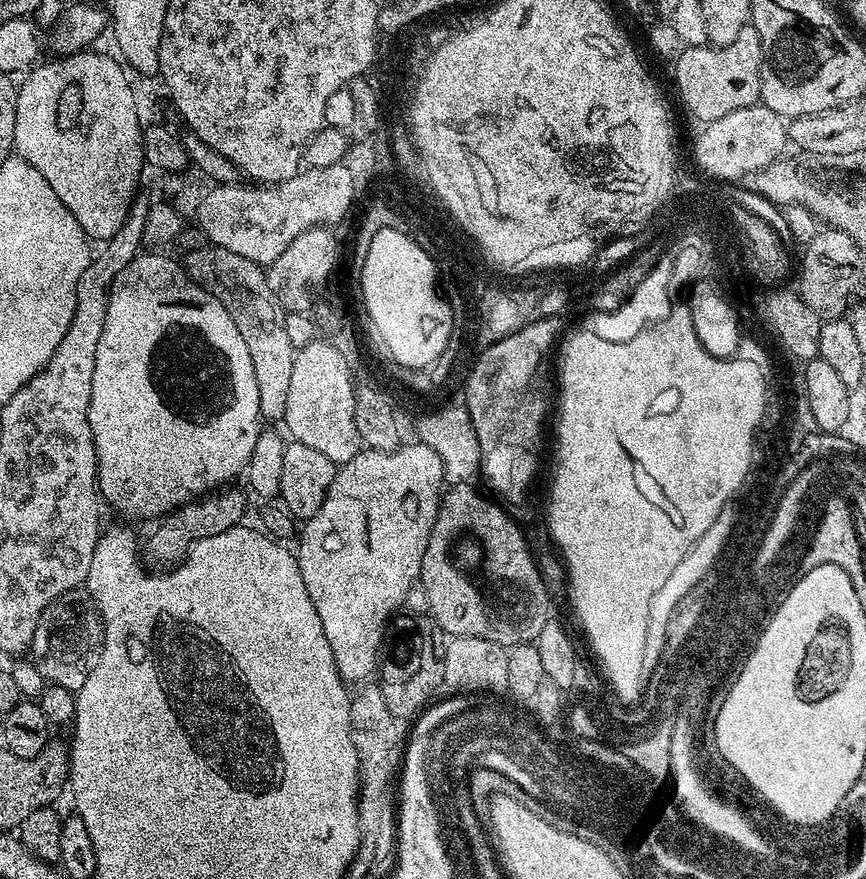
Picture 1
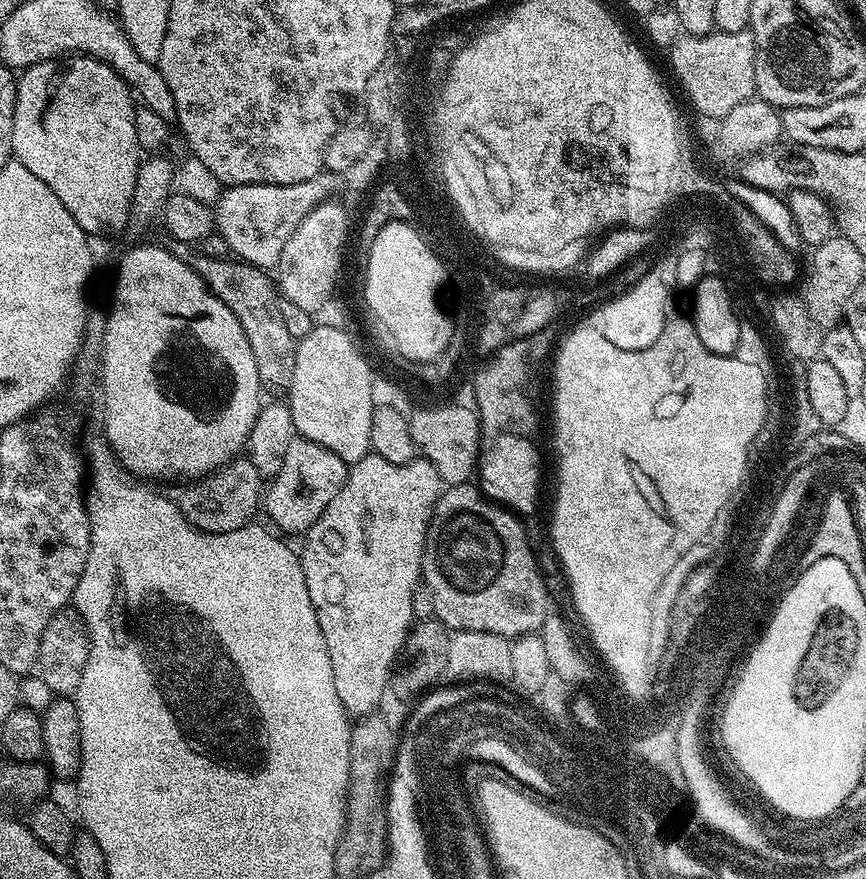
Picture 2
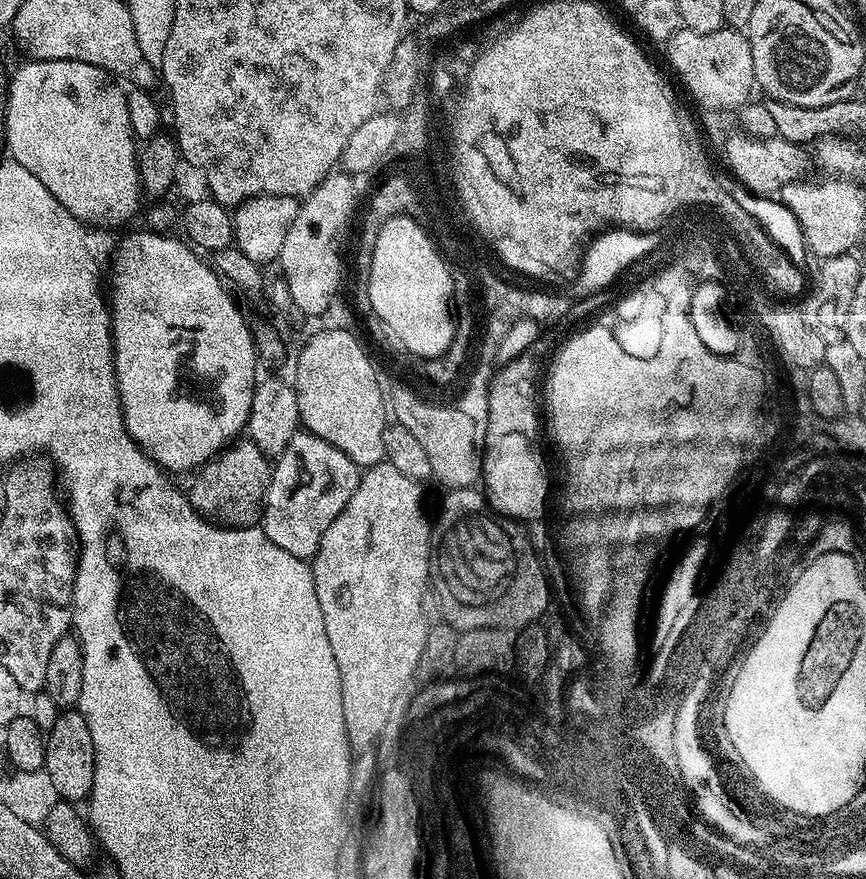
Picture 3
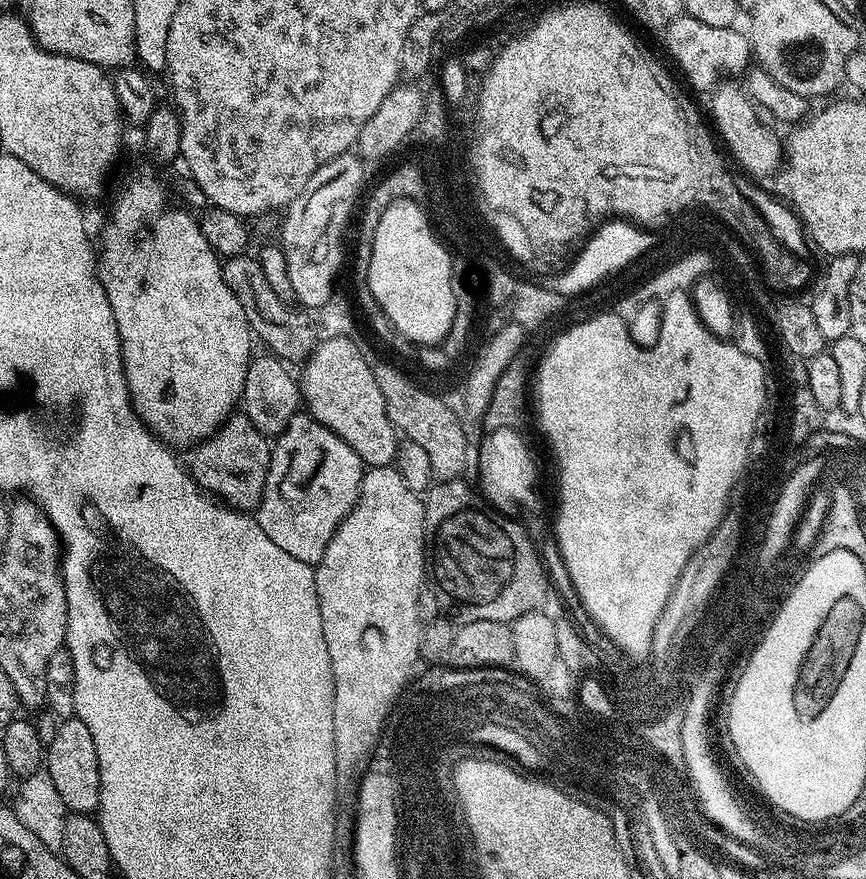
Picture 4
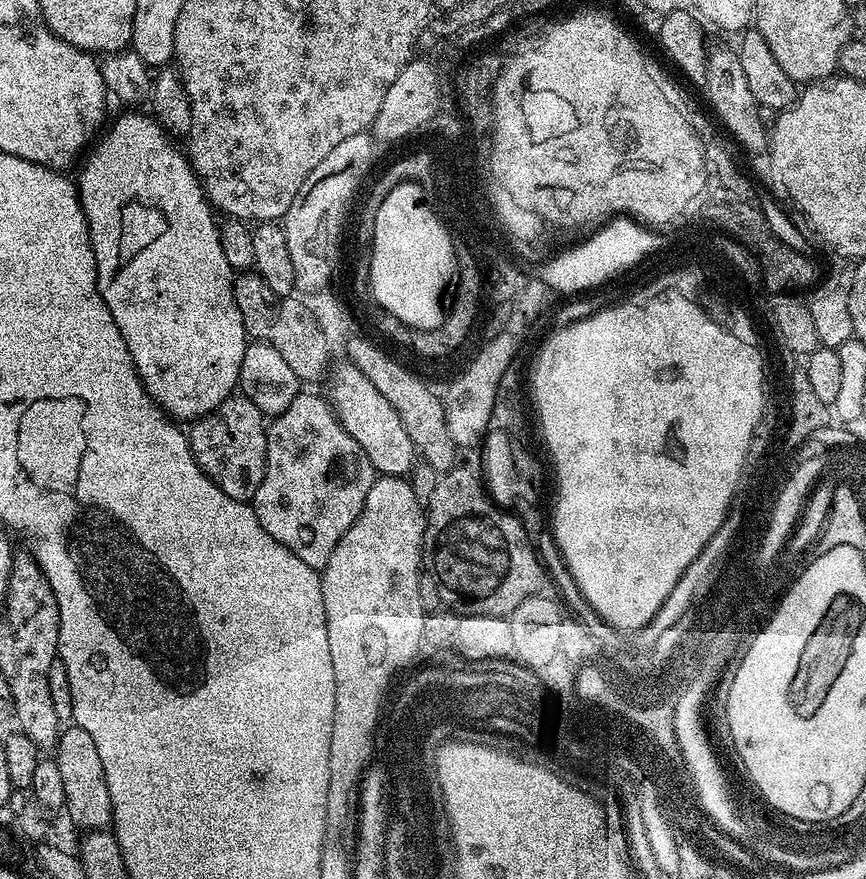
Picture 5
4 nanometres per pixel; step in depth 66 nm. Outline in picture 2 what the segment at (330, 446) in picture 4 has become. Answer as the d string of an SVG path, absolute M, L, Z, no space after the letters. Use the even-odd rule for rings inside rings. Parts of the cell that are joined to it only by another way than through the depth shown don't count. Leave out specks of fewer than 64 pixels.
M297 438L290 442L286 450L286 458L282 462L282 470L271 477L266 488L266 512L277 524L275 527L281 533L289 532L290 535L299 537L308 532L314 522L334 502L334 494L342 490L342 486L348 477L349 465L344 463L338 454L326 450L326 446L318 446L318 442L310 442L303 438ZM280 528L281 529L280 529ZM284 531L284 532L283 532Z

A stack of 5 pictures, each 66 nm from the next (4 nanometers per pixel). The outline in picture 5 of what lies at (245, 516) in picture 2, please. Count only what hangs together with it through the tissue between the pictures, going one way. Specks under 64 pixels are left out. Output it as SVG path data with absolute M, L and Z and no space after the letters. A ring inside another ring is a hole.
M233 394L201 420L191 421L189 428L192 429L187 429L186 435L196 465L230 498L251 501L266 470L268 429L264 413L254 406L254 402L250 402L250 398Z

